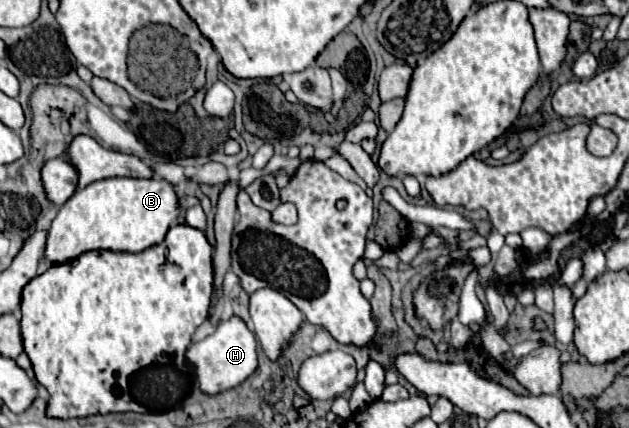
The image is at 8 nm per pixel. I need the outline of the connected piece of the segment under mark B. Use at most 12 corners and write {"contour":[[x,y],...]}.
{"contour":[[111,177],[57,211],[45,261],[165,239],[177,193],[165,179]]}

